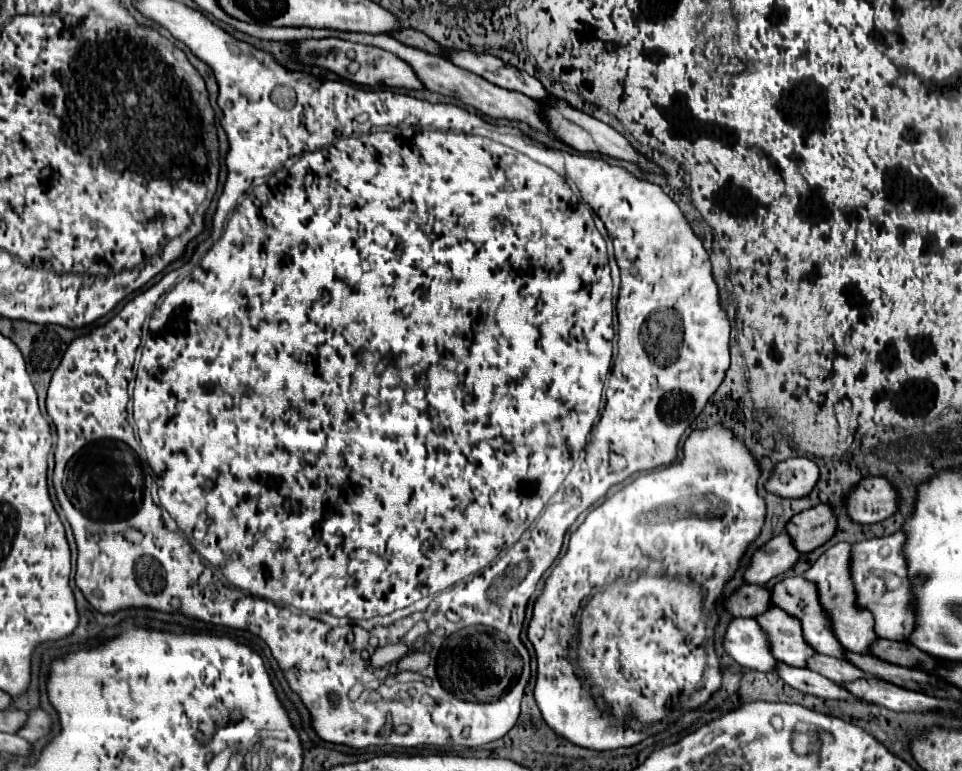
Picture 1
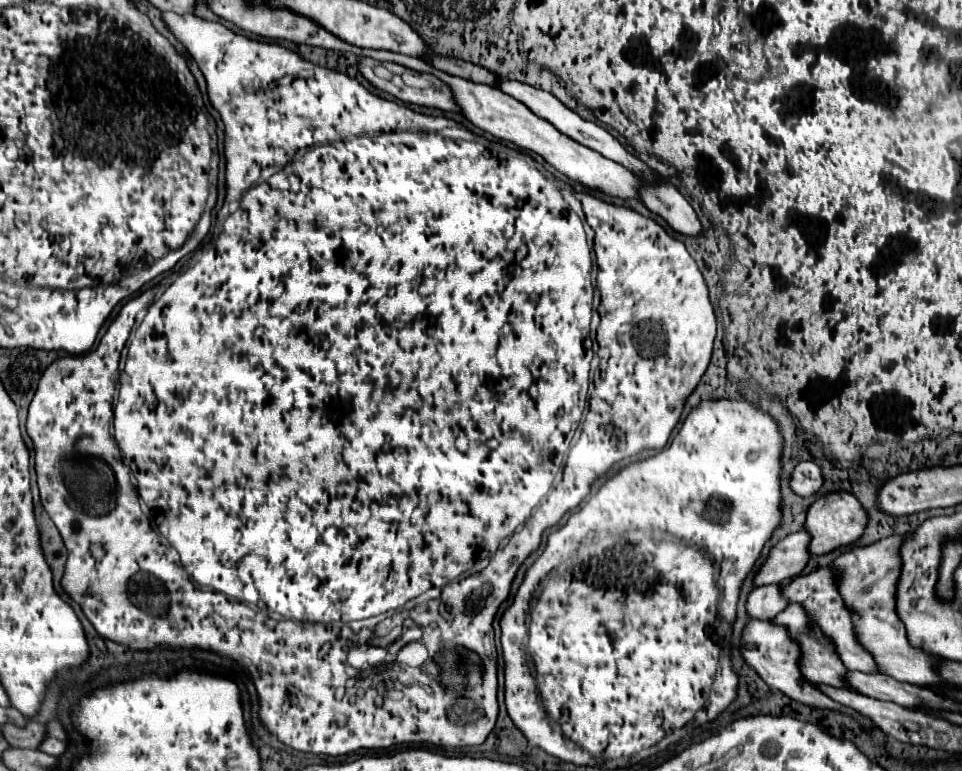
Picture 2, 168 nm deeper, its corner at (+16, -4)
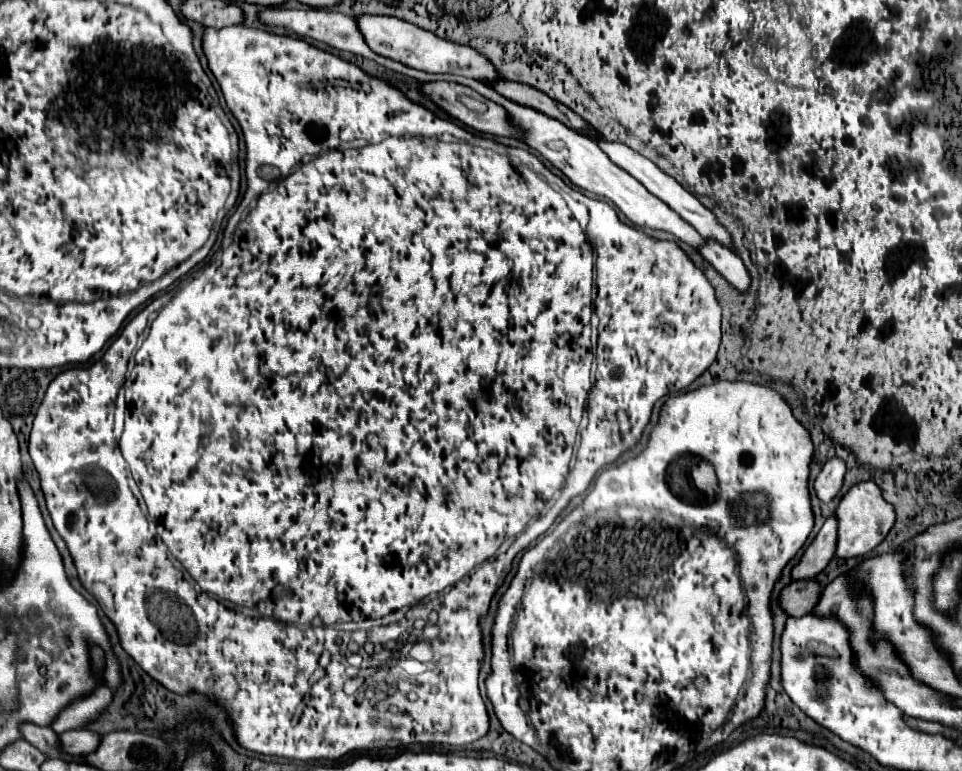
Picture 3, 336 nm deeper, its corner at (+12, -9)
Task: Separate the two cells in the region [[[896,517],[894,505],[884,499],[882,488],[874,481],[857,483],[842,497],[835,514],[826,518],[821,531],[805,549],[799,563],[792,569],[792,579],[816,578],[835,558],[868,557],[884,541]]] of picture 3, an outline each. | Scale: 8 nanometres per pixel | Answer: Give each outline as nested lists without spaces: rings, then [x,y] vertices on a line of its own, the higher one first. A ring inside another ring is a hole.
[[[872,480],[852,486],[840,500],[835,515],[838,518],[836,558],[868,557],[884,541],[897,517],[894,505],[884,499],[882,488]]]
[[[835,514],[826,518],[821,531],[805,549],[799,563],[793,567],[793,580],[816,578],[836,558],[838,518]]]

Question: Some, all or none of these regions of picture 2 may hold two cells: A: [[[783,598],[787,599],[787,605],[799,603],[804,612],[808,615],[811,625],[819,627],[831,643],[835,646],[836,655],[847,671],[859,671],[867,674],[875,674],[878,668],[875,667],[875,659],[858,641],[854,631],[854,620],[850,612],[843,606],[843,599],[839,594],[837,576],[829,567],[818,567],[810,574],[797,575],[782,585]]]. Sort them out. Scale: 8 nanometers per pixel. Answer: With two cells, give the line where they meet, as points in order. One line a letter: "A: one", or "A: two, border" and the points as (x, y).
A: one

